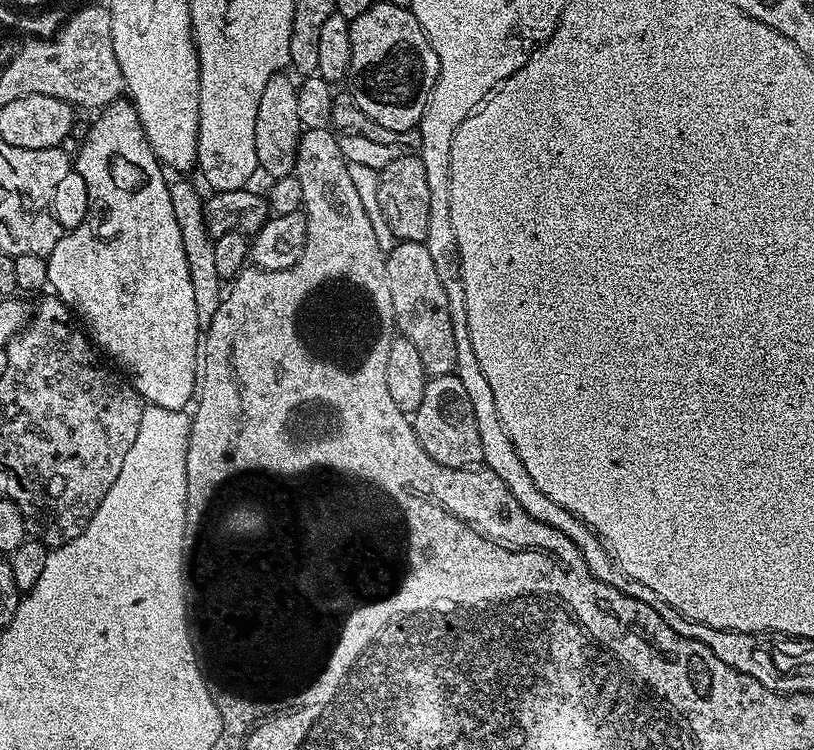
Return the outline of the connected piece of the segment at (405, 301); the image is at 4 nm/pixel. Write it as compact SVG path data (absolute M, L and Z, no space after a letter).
M401 240L393 243L392 252L387 253L388 277L390 278L391 297L396 315L396 327L399 335L405 336L417 347L421 355L422 366L429 377L450 375L457 371L456 366L456 329L457 325L452 324L453 305L448 302L448 288L438 278L437 267L430 256L425 243L418 241Z

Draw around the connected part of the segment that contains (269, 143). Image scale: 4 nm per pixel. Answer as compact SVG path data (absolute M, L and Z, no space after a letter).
M284 72L269 73L268 80L264 81L264 88L261 88L260 98L257 100L255 122L254 122L254 146L257 151L258 160L262 172L270 175L271 179L280 179L295 173L297 150L300 145L300 138L303 136L304 127L298 115L297 87Z

